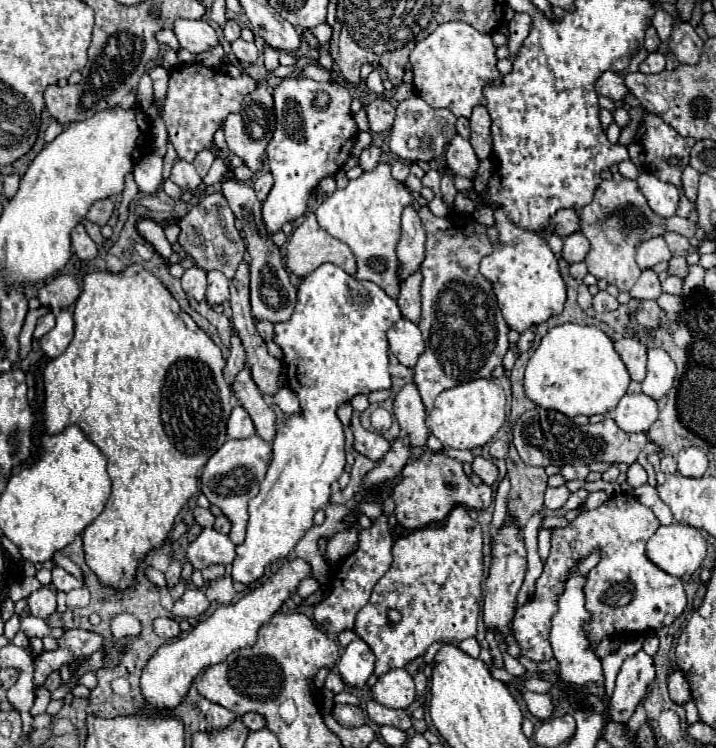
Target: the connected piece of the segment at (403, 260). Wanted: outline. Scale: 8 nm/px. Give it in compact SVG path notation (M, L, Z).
M412 206L404 208L402 238L396 246L396 256L400 262L400 268L398 268L400 282L404 282L408 276L420 270L420 264L424 262L424 242L426 242L426 232L422 228L418 212Z

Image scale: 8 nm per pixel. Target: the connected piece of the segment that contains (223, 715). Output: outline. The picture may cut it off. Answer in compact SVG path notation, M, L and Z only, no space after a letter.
M212 704L210 710L206 712L206 720L212 724L212 728L226 728L236 720L236 714L222 708L220 704Z

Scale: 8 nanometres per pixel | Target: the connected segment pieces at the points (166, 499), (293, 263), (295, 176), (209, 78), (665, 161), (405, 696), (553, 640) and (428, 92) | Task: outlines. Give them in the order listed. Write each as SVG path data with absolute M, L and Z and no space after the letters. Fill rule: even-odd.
M130 264L126 270L112 274L112 272L90 272L82 280L82 292L74 304L74 340L70 346L54 360L46 364L44 370L44 390L46 390L46 402L44 402L44 424L48 434L60 434L66 426L80 426L88 438L104 452L108 458L108 474L112 480L112 494L102 510L102 514L84 530L84 552L88 566L96 572L96 576L106 586L116 588L128 588L134 584L134 572L140 562L152 548L162 546L168 532L172 530L176 514L182 510L182 506L198 492L198 472L204 468L206 460L226 442L226 422L232 410L230 404L230 386L226 384L222 370L226 366L226 360L220 352L220 348L206 336L204 330L196 326L196 322L180 308L180 304L174 300L174 296L168 292L168 288L162 284L160 278L150 274L142 264Z
M308 212L286 244L286 266L296 276L304 278L326 262L340 266L350 276L356 274L356 258L352 250L344 242L324 232L318 226L316 216Z
M288 76L282 78L272 96L276 110L276 130L266 154L270 172L274 176L274 186L262 204L264 224L270 234L278 232L286 222L292 222L306 212L308 198L312 196L318 182L326 176L334 176L342 168L358 136L358 126L354 122L354 114L350 112L352 96L344 86L316 82L302 76ZM318 90L330 96L330 102L324 110L316 110L314 106L314 96Z
M202 64L178 66L170 72L168 96L164 100L164 122L168 128L168 140L174 144L178 158L192 162L200 150L212 146L214 134L222 128L228 114L240 110L244 96L256 88L256 80L244 74L242 78L230 78L218 70Z
M630 108L628 110L630 114L630 122L628 126L622 128L620 132L620 140L618 144L632 144L636 138L638 138L638 126L644 124L646 132L640 136L640 146L644 148L644 154L646 154L646 164L648 164L648 170L662 182L670 182L670 184L676 184L676 186L682 186L680 184L680 176L682 176L682 170L688 166L688 158L690 158L690 148L694 146L694 138L684 138L680 136L672 126L668 126L660 116L656 114L648 114L644 112L644 108Z
M394 668L378 678L372 694L376 702L388 708L408 708L416 700L416 686L404 668Z
M592 552L588 558L578 562L578 570L570 574L570 578L566 582L566 590L558 598L558 612L552 618L552 630L550 630L550 644L552 644L552 650L554 650L554 658L560 662L558 678L564 680L564 682L574 682L574 684L584 688L582 694L574 694L574 700L578 704L582 704L588 694L598 694L598 696L604 694L604 688L602 688L602 682L604 682L602 662L596 658L594 650L590 650L590 640L588 640L586 632L582 630L582 622L590 620L590 614L584 608L584 592L582 592L582 586L586 582L584 576L588 574L588 570L592 566L596 566L598 558L600 558L598 552Z
M446 22L440 24L428 38L416 44L416 48L410 54L410 62L414 66L414 88L420 98L424 98L432 108L448 108L456 116L470 118L474 106L484 106L484 86L500 86L502 74L496 68L496 46L492 42L492 36L482 34L468 26L466 22Z

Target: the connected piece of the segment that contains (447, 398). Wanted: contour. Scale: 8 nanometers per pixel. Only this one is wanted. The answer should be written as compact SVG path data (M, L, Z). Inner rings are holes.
M478 378L450 390L438 394L434 410L428 414L430 432L442 442L444 448L456 450L472 450L476 446L484 446L492 440L498 428L506 420L506 396L504 390L492 380Z

